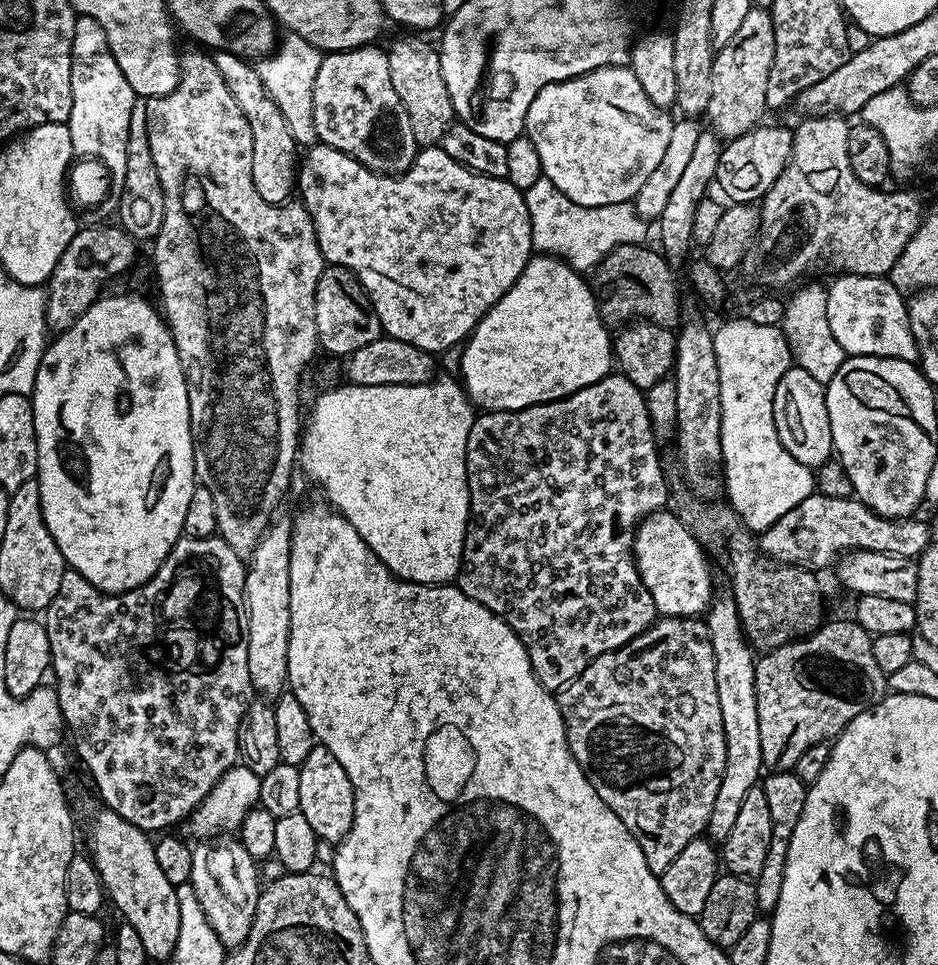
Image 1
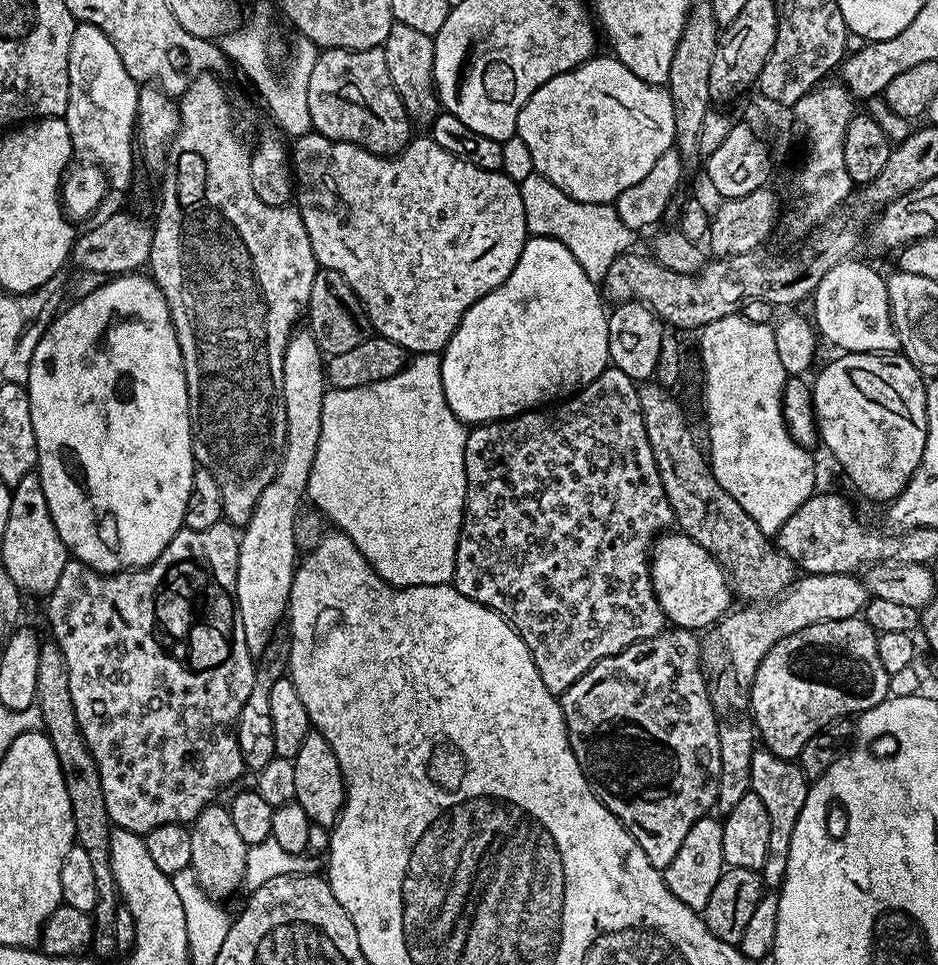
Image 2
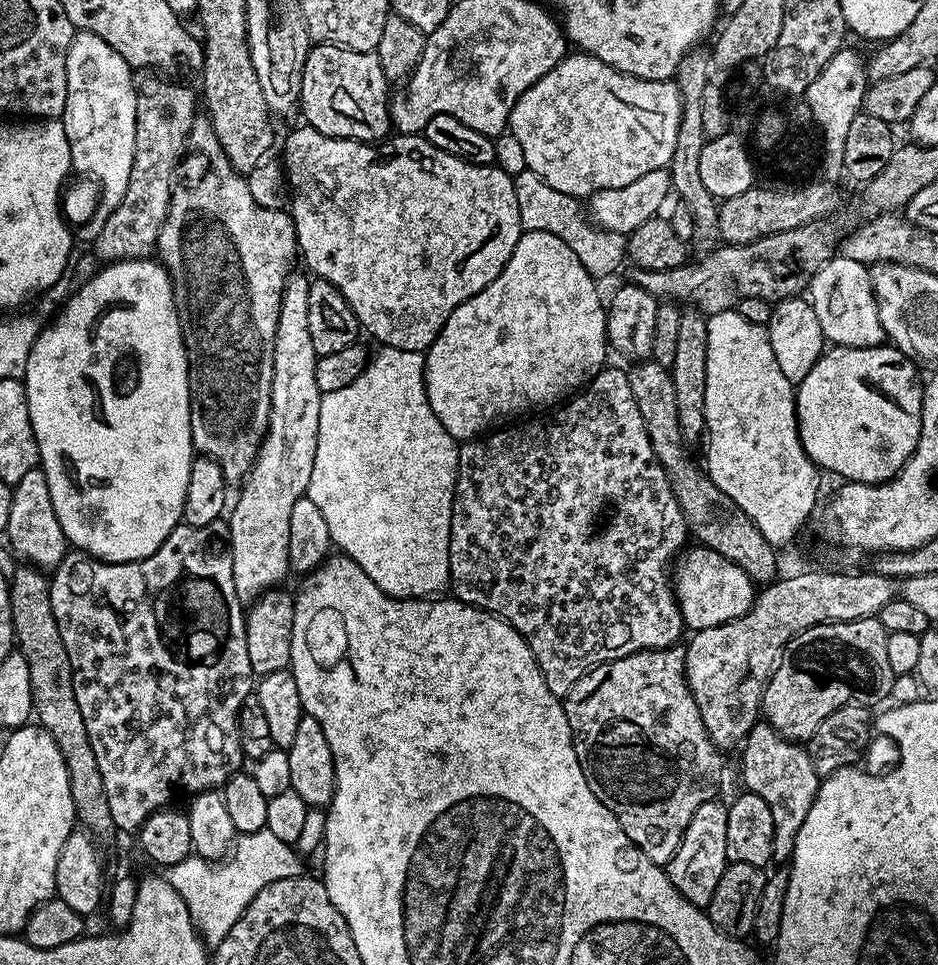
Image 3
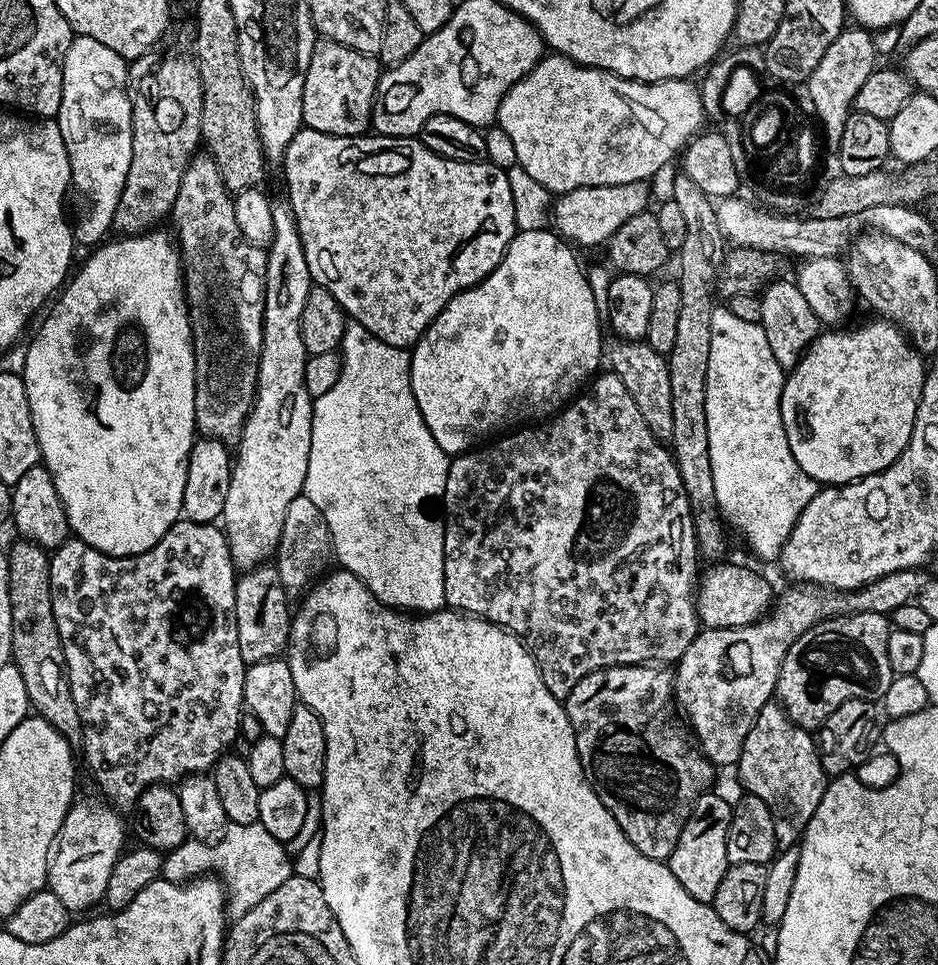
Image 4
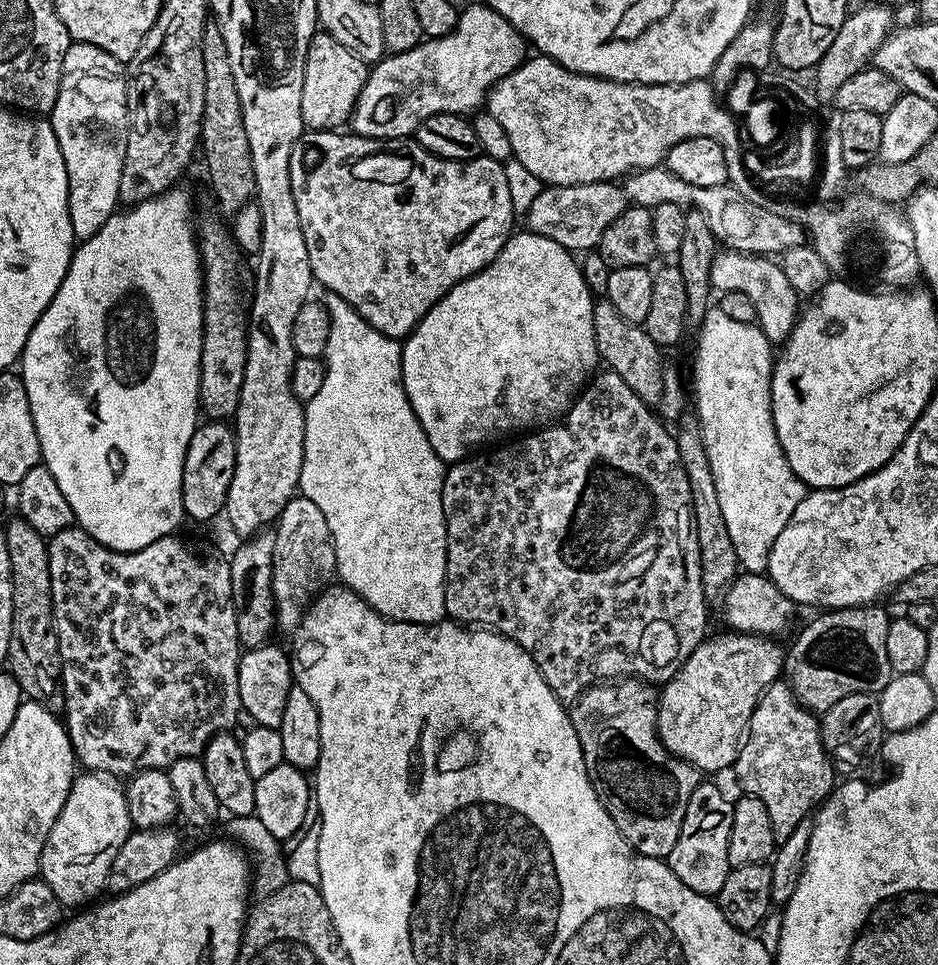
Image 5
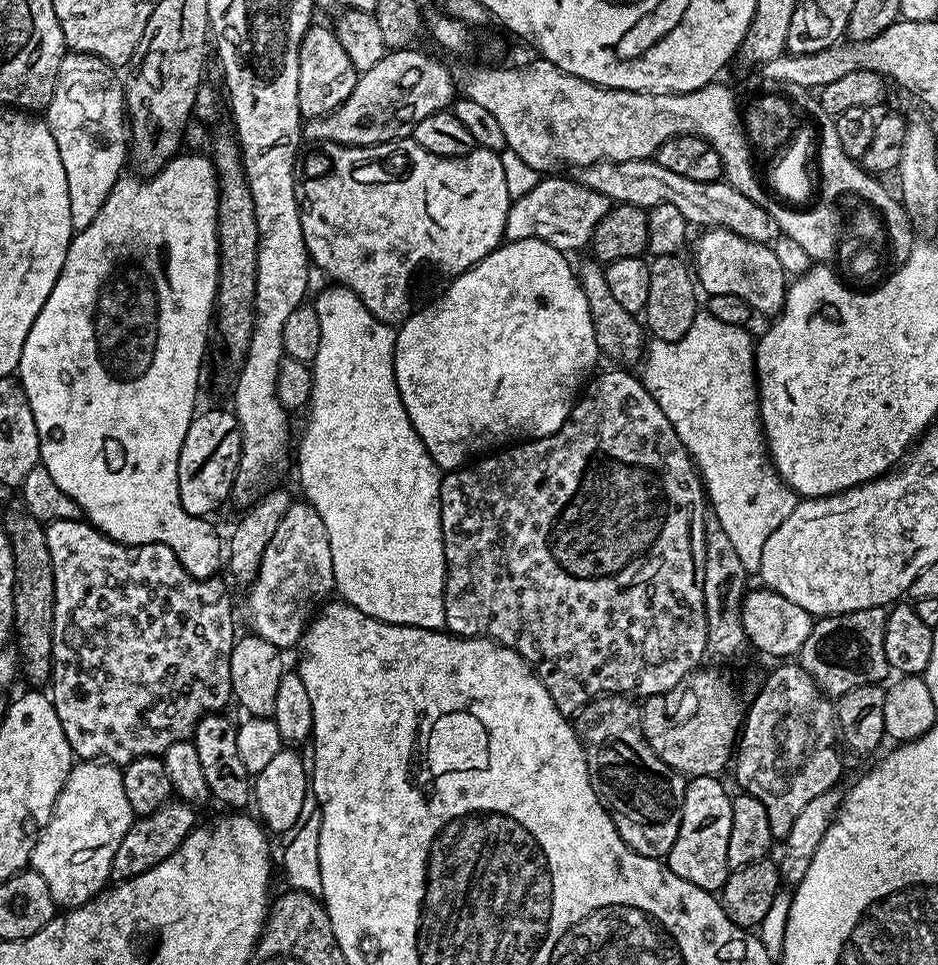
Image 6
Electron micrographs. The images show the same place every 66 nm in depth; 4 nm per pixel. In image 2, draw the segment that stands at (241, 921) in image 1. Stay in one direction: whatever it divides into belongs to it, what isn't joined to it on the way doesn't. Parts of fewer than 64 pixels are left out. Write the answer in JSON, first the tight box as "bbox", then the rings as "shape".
{"bbox":[190,802,249,898],"shape":[[[213,802],[201,810],[200,815],[190,825],[191,869],[196,872],[197,880],[215,898],[223,898],[227,892],[245,883],[247,852],[249,844],[242,842],[238,830],[234,827],[232,813],[220,802]]]}

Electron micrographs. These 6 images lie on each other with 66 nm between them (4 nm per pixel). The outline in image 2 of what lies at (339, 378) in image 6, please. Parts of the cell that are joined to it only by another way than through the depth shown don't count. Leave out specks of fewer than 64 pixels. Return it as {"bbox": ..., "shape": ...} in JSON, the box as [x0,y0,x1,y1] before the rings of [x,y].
{"bbox":[308,352,469,588],"shape":[[[435,352],[416,354],[405,363],[404,371],[394,374],[385,380],[379,380],[357,388],[332,388],[325,391],[322,402],[322,434],[318,438],[318,450],[314,454],[312,469],[308,475],[309,500],[325,517],[333,520],[335,527],[344,535],[350,537],[354,546],[370,562],[370,566],[387,584],[396,588],[410,586],[430,586],[431,584],[446,584],[451,581],[456,565],[456,551],[460,527],[464,521],[464,503],[466,502],[466,438],[469,429],[450,410],[442,390],[440,377],[440,358]]]}

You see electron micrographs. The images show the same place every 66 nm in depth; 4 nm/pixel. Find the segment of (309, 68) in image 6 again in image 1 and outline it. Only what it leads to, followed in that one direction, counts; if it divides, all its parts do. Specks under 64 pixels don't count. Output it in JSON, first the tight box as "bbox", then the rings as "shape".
{"bbox":[313,47,418,176],"shape":[[[383,47],[351,48],[348,52],[330,52],[323,57],[313,90],[313,126],[316,140],[350,154],[371,172],[398,176],[414,162],[418,145],[410,114],[394,94],[390,82],[388,53]]]}

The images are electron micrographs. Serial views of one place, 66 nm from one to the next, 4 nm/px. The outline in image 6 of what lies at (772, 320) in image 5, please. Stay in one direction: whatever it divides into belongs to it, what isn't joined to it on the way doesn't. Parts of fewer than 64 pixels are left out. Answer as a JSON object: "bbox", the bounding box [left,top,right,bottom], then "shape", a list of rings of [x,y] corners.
{"bbox":[692,227,788,315],"shape":[[[709,227],[696,244],[692,262],[699,287],[707,295],[734,294],[757,314],[777,315],[784,307],[788,275],[771,245],[750,242],[725,228]]]}

